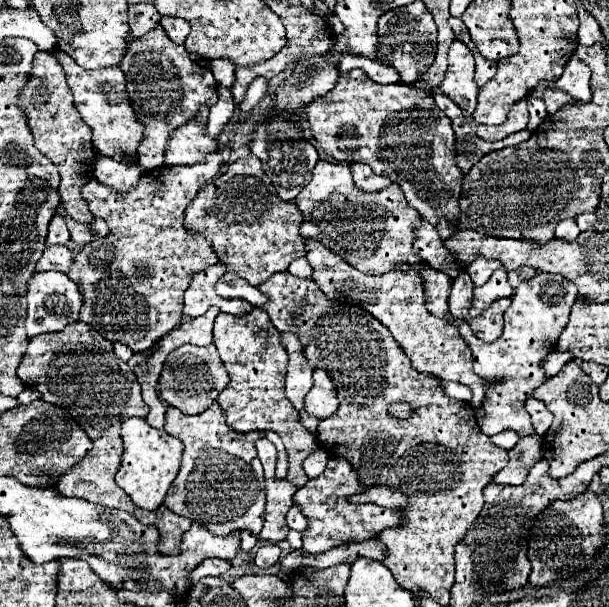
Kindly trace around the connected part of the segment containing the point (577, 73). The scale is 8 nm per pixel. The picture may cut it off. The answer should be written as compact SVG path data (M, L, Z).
M572 58L566 64L564 74L558 80L544 80L544 82L540 82L538 88L534 88L530 92L530 96L542 98L546 88L558 88L558 90L568 92L574 100L588 102L588 98L592 98L592 92L590 92L590 70L588 70L588 66L584 62L580 62L578 58Z

